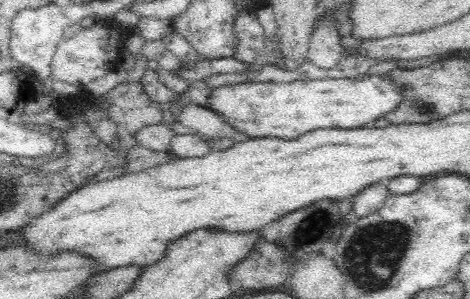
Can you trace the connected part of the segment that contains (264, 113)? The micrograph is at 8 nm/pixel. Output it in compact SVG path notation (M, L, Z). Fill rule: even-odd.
M365 74L354 79L324 78L279 84L225 84L206 96L205 106L250 138L271 136L282 140L297 140L298 136L318 128L362 128L368 122L397 110L402 98L403 88L399 88L389 76Z

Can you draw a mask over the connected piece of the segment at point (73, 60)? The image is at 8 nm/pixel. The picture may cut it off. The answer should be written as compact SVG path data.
M103 19L91 28L82 28L73 37L62 39L52 56L51 72L54 80L61 80L80 88L104 77L111 70L126 64L124 44L133 32L134 27L123 27L119 22Z

